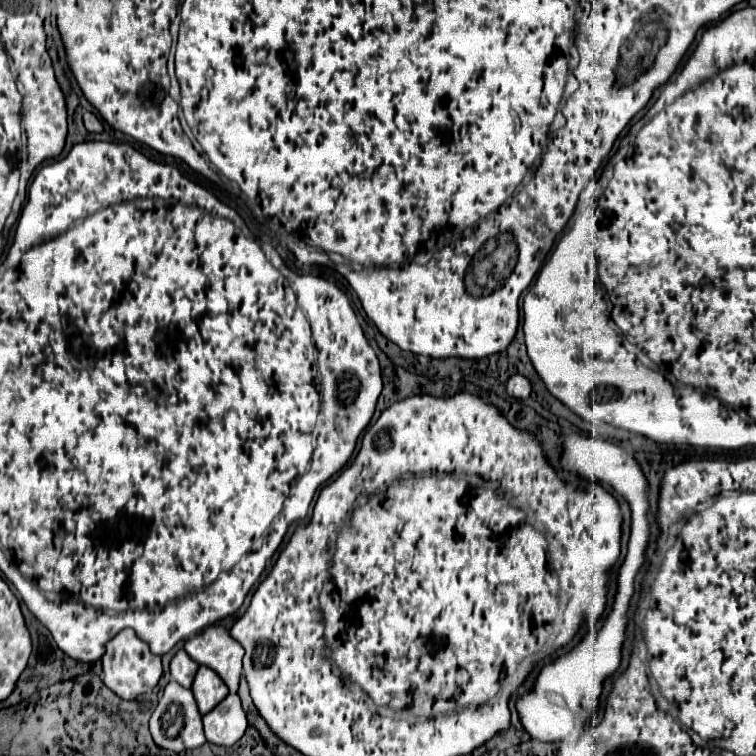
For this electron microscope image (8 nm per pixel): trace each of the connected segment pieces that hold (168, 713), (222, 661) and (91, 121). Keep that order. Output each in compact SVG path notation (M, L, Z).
M170 681L166 685L162 699L150 717L150 733L158 747L174 751L174 753L180 753L186 749L196 749L206 743L206 737L202 731L202 715L196 707L196 701L194 701L190 689L184 689L176 681Z
M208 627L202 633L190 637L184 643L184 651L198 665L206 665L216 671L218 677L228 685L230 693L238 691L244 649L230 637L224 627Z
M84 113L84 125L86 125L86 129L88 131L92 131L92 133L102 133L104 131L104 125L102 125L102 121L94 115L94 113Z

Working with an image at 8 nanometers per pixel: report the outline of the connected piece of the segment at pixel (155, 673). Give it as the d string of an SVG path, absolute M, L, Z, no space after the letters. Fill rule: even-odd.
M122 629L108 645L106 653L102 657L102 681L104 685L114 691L120 699L132 701L138 695L152 691L158 685L158 679L162 677L162 659L154 653L150 653L148 645L140 641L140 637L132 629Z

